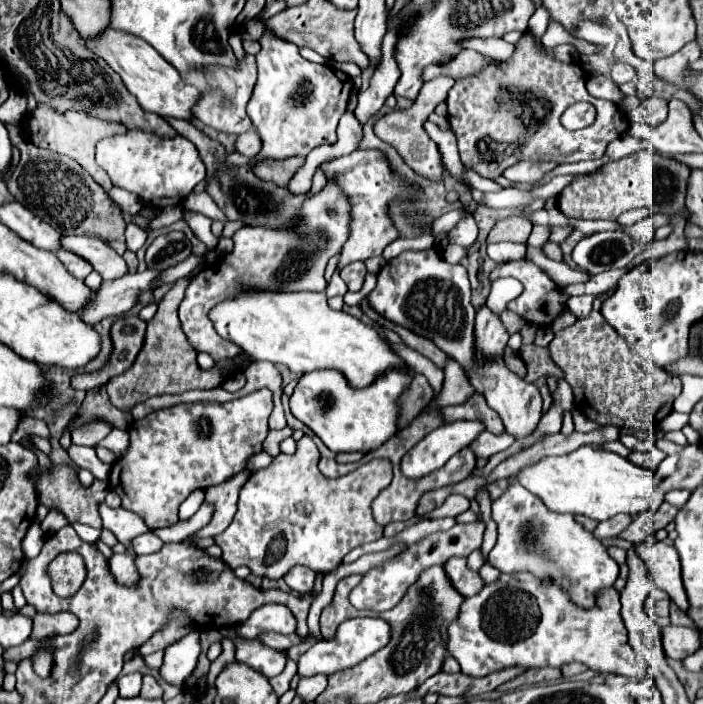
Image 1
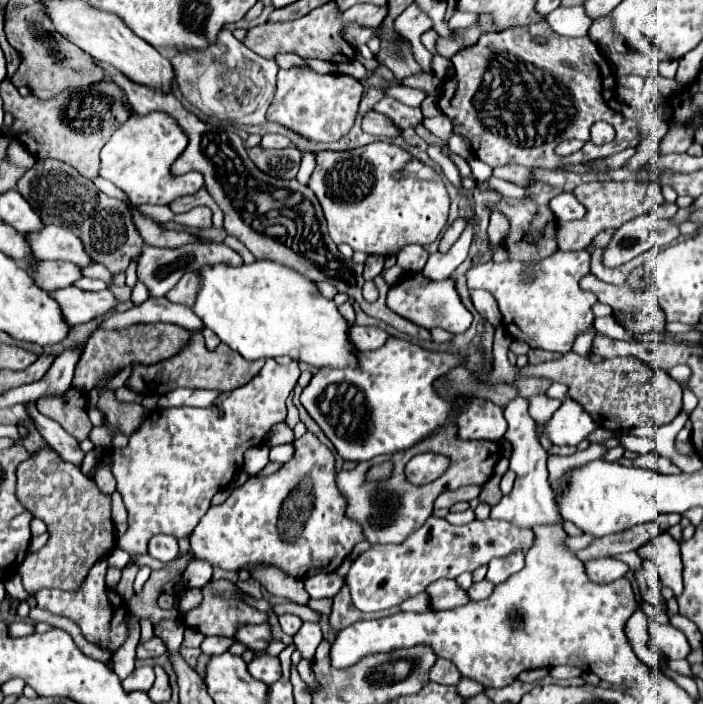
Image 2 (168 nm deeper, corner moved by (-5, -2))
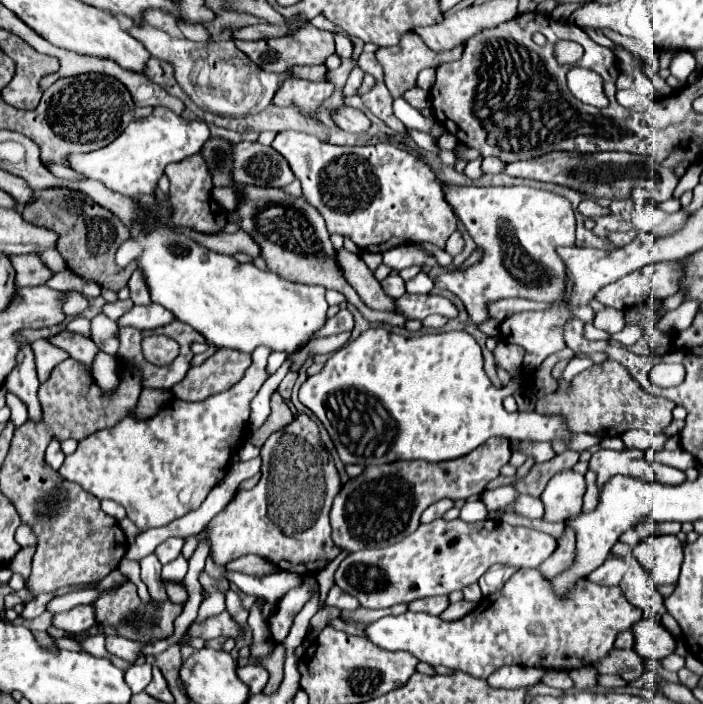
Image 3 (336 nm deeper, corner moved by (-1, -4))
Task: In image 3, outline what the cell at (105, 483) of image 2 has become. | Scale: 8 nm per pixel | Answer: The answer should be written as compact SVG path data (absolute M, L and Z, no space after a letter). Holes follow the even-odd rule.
M102 500L102 510L104 510L106 514L114 516L116 520L122 520L122 518L126 516L124 508L122 508L118 502L114 502L114 500Z

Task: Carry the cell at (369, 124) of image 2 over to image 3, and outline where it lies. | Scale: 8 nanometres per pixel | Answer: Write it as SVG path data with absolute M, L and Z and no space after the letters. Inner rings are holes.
M348 106L340 108L332 118L346 132L366 132L370 128L370 120L366 118L366 114Z

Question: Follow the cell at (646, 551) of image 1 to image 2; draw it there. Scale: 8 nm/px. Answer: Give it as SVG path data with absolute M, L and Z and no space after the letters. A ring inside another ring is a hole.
M668 532L652 538L644 546L640 546L636 552L640 558L652 558L656 562L664 586L672 588L676 596L682 592L680 544Z

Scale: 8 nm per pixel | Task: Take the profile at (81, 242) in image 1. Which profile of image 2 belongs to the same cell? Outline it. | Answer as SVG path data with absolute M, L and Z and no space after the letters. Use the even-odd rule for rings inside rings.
M42 226L38 232L24 234L30 244L30 252L38 260L68 260L76 266L92 264L80 238L62 226Z

